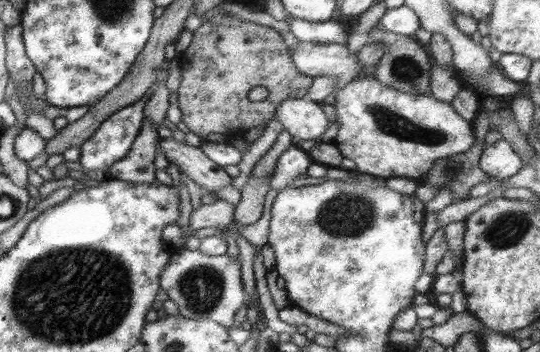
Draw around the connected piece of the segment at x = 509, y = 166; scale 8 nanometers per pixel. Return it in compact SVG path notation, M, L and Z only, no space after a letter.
M501 139L493 145L482 149L479 167L487 176L506 181L511 175L518 173L522 161L510 148L510 144Z

